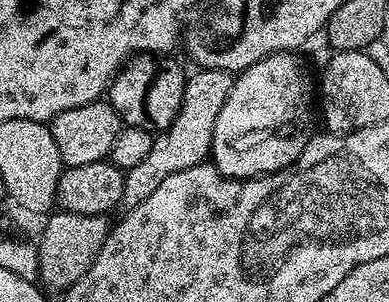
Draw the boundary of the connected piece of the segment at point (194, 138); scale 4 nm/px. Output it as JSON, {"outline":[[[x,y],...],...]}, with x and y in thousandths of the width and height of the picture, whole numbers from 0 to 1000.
{"outline":[[[512,228],[494,238],[481,262],[476,315],[465,341],[465,368],[455,394],[432,427],[416,430],[409,454],[378,493],[378,510],[334,563],[324,563],[316,589],[316,659],[311,669],[319,695],[352,685],[404,619],[414,619],[422,593],[434,579],[455,579],[455,566],[476,566],[499,546],[519,546],[535,530],[548,460],[548,421],[558,407],[558,381],[568,381],[568,354],[578,354],[578,328],[599,288],[604,255],[573,228]]]}

